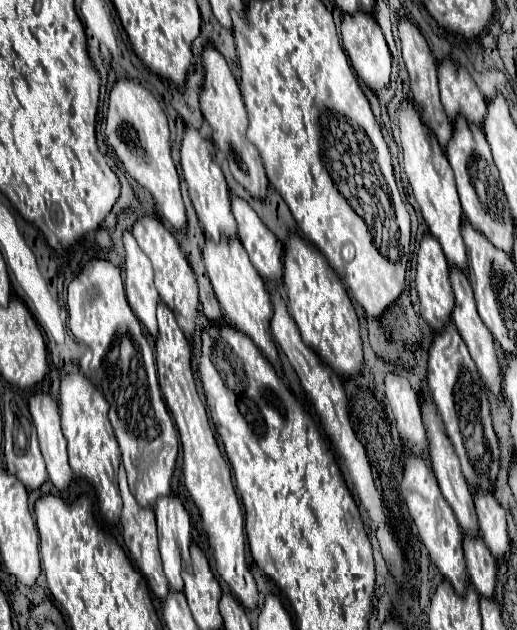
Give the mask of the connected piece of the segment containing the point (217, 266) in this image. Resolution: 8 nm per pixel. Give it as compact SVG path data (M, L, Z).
M212 239L206 241L202 255L204 255L204 263L206 263L206 271L208 277L212 281L214 293L218 297L218 303L222 307L224 319L234 325L238 331L246 333L256 347L268 357L268 361L280 369L280 357L276 351L276 345L270 337L270 317L272 317L272 301L270 295L264 287L262 277L258 277L256 269L250 265L250 259L244 255L246 251L242 251L240 241L234 239L236 243L230 243L226 239L222 239L220 243L214 243Z

